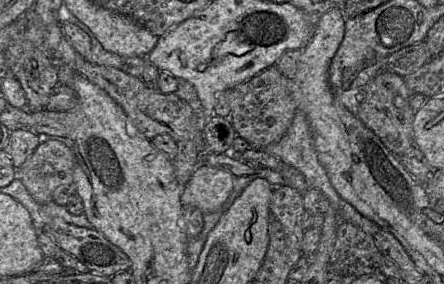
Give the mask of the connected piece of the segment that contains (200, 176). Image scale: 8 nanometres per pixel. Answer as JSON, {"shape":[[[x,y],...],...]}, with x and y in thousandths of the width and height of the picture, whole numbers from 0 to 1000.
{"shape":[[[448,577],[408,680],[410,722],[439,725],[459,754],[491,743],[523,680],[527,623],[507,599]]]}

